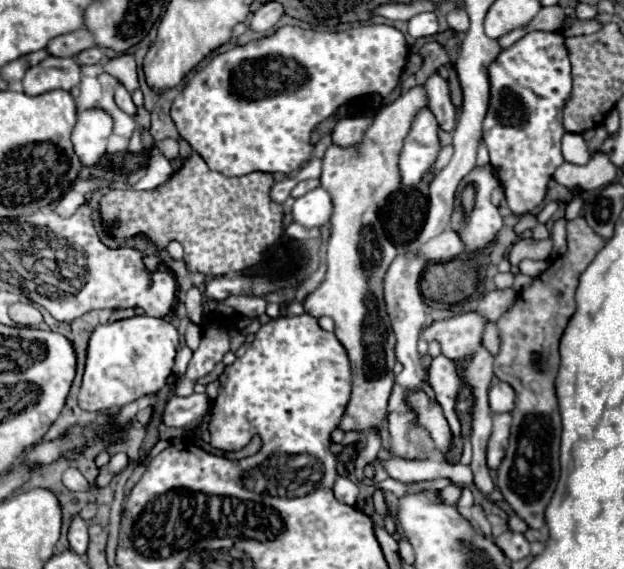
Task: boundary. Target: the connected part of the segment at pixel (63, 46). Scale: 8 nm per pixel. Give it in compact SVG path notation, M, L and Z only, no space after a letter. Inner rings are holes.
M81 28L81 30L75 30L75 32L69 32L69 34L63 34L63 36L49 40L45 50L53 56L59 56L59 58L67 58L67 56L73 58L91 46L95 46L93 36L89 34L89 30Z

